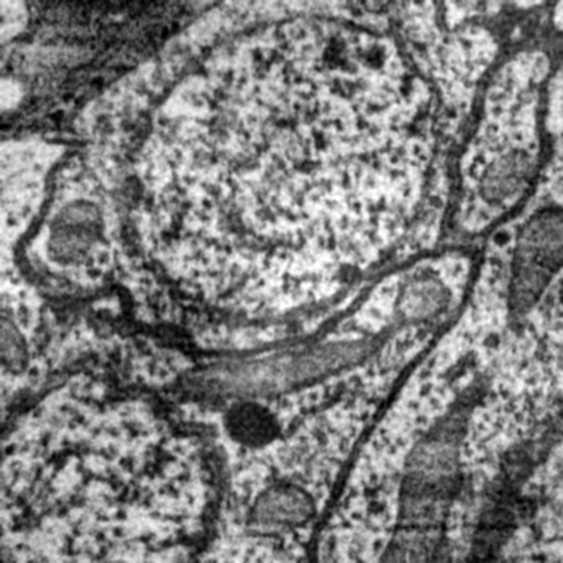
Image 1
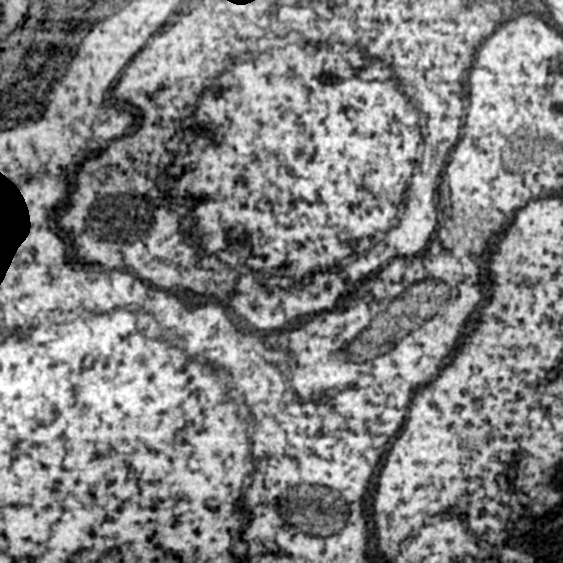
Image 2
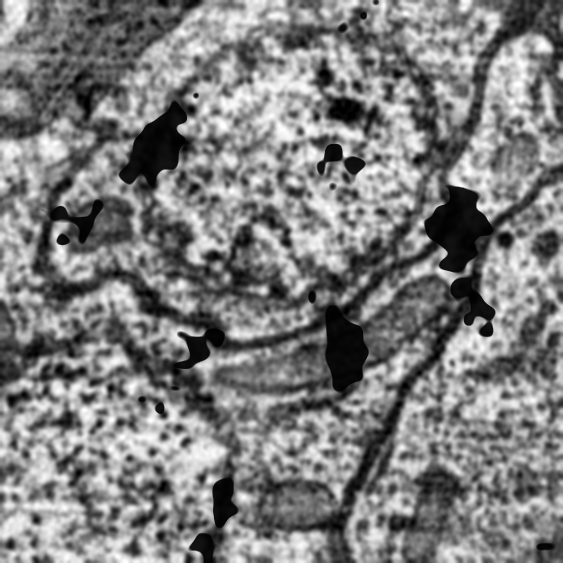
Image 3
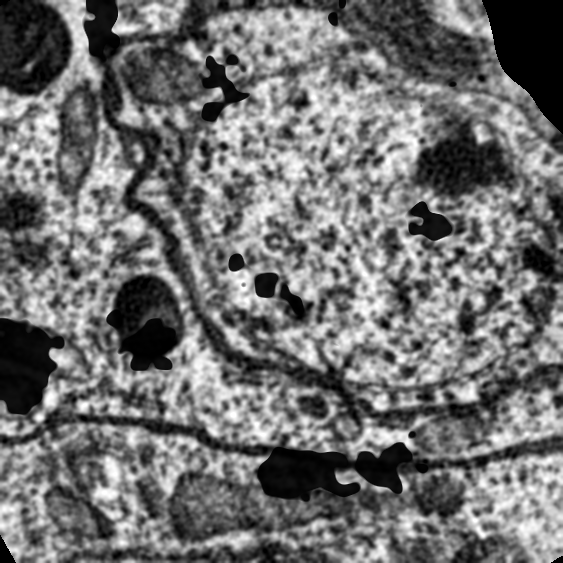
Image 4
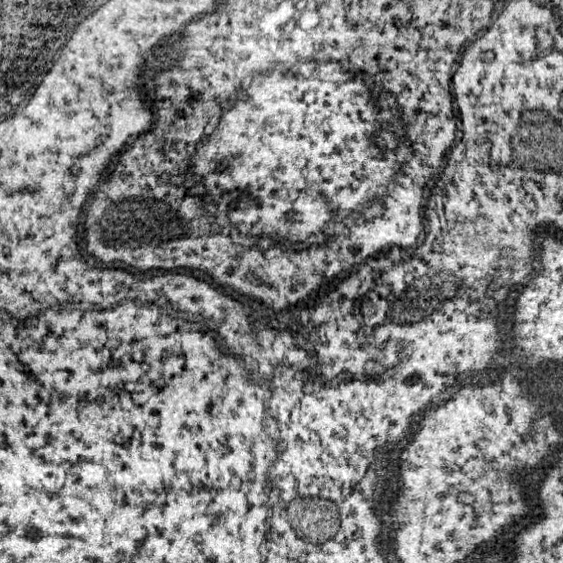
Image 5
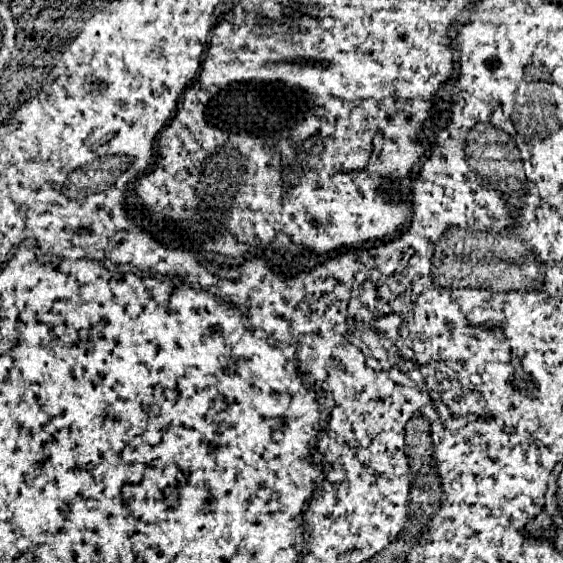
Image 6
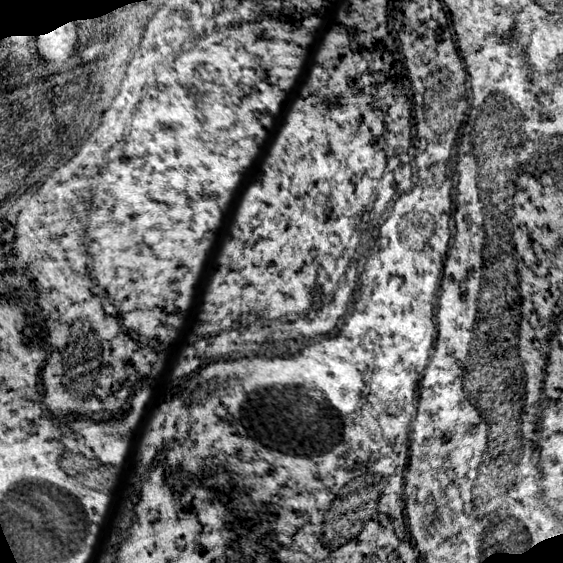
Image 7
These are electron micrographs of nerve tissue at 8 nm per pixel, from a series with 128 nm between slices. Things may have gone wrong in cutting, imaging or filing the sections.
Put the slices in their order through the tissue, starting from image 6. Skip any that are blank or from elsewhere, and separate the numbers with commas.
6, 5, 2, 3, 1, 7, 4

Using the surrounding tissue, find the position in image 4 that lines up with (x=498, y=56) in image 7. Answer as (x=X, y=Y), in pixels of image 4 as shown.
(x=519, y=487)

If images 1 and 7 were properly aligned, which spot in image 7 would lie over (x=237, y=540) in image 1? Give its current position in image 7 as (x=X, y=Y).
(x=334, y=545)

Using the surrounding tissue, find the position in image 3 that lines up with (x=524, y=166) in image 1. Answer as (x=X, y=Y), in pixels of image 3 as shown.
(x=527, y=164)

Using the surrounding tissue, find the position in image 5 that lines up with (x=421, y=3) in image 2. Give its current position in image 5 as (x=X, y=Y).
(x=416, y=3)

